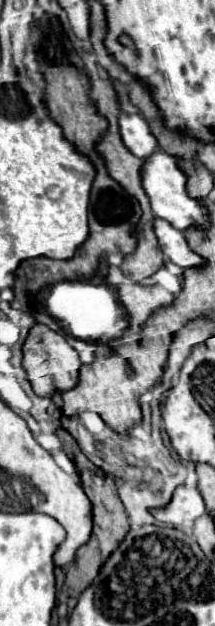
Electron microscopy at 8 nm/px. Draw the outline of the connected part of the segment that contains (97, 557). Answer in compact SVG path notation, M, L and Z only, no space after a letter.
M58 430L58 438L62 440L62 446L64 446L64 452L68 454L68 458L70 460L74 458L74 464L76 464L78 474L82 478L84 492L88 494L88 498L92 500L92 506L94 506L94 532L92 532L92 540L84 548L80 548L80 556L76 556L76 564L72 564L72 568L66 572L66 584L62 588L64 594L70 596L70 586L72 586L74 590L78 590L78 592L74 592L74 596L78 596L80 590L84 590L98 576L102 564L116 552L116 548L120 546L120 542L124 540L124 536L130 532L130 522L128 522L126 508L120 502L120 496L118 496L118 490L116 490L114 480L108 478L100 468L96 468L82 454L82 450L78 448L78 442L70 436L70 432Z

